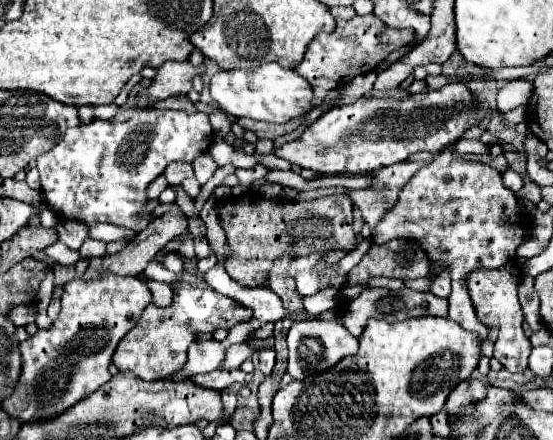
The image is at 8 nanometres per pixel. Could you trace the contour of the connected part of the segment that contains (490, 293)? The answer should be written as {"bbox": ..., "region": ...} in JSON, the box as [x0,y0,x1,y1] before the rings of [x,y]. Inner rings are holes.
{"bbox":[468,261,532,373],"region":[[[508,261],[506,265],[502,265],[498,269],[478,269],[468,277],[470,297],[474,301],[480,321],[488,327],[500,329],[498,341],[494,343],[494,359],[498,359],[502,363],[502,367],[510,373],[522,373],[528,367],[528,357],[532,351],[532,345],[522,329],[524,313],[522,313],[522,307],[520,307],[518,295],[516,295],[518,283],[520,283],[520,269],[514,261]]]}

